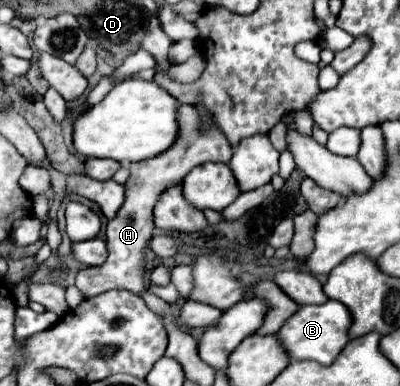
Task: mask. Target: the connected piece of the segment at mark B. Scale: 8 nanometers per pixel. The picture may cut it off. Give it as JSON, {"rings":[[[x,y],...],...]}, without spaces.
{"rings":[[[327,301],[323,305],[303,305],[277,333],[285,351],[297,361],[317,361],[321,365],[331,365],[343,347],[349,343],[347,329],[351,327],[351,313],[339,301]]]}

